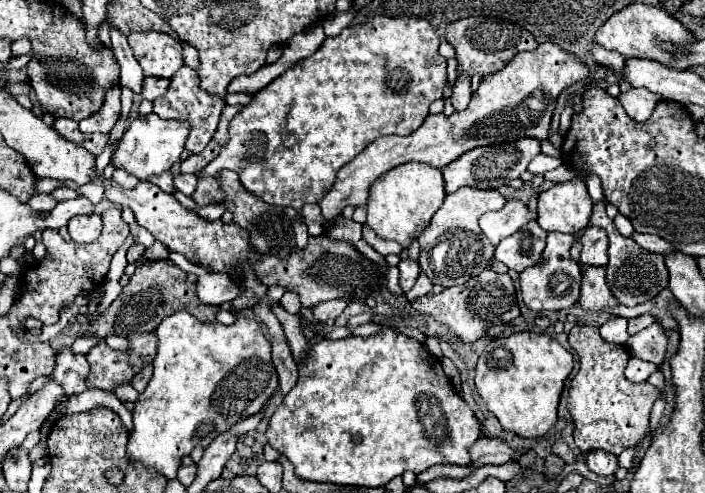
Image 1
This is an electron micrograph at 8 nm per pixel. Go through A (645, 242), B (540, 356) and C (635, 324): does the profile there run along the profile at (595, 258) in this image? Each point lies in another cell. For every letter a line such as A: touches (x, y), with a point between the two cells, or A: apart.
A: apart
B: apart
C: apart

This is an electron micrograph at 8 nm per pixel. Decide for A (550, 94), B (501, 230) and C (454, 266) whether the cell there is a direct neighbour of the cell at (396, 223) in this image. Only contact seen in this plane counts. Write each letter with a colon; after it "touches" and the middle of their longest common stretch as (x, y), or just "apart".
A: touches (397, 166)
B: apart
C: touches (431, 217)

